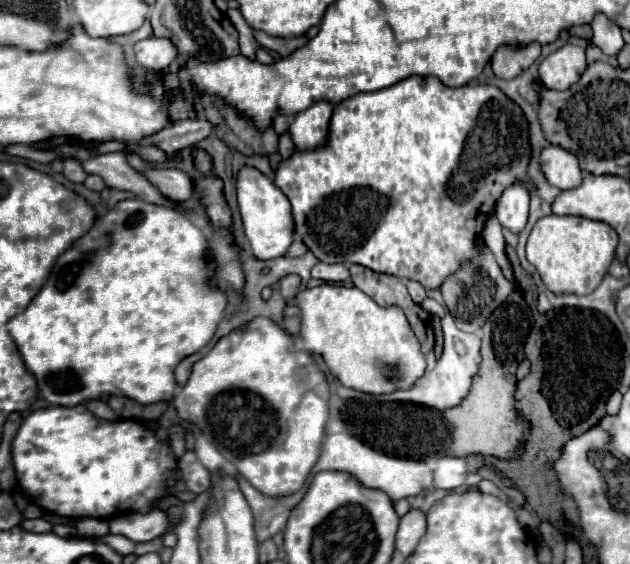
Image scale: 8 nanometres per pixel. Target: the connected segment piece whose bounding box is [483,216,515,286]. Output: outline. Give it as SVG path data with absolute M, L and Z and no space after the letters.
M491 216L485 224L485 230L483 230L483 240L485 240L485 246L493 252L503 276L507 280L511 280L511 284L515 286L515 276L513 276L513 268L507 260L507 254L505 254L505 240L503 240L503 232L501 232L501 224L497 222L495 216Z

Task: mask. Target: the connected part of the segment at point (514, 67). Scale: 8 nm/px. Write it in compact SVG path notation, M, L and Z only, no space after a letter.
M529 44L521 50L513 50L511 46L501 46L491 60L493 74L505 80L515 78L523 70L527 70L539 58L539 54L541 54L541 44Z

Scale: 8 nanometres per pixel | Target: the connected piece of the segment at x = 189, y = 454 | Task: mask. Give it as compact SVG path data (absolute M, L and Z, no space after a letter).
M187 450L179 458L179 470L181 470L181 478L187 486L187 490L201 494L211 488L211 474L197 462L197 456L193 450Z

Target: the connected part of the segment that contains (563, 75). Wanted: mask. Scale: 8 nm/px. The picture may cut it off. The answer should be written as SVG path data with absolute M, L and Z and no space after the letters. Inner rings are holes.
M565 44L539 64L539 78L549 90L567 90L579 80L585 68L585 50L575 44Z

